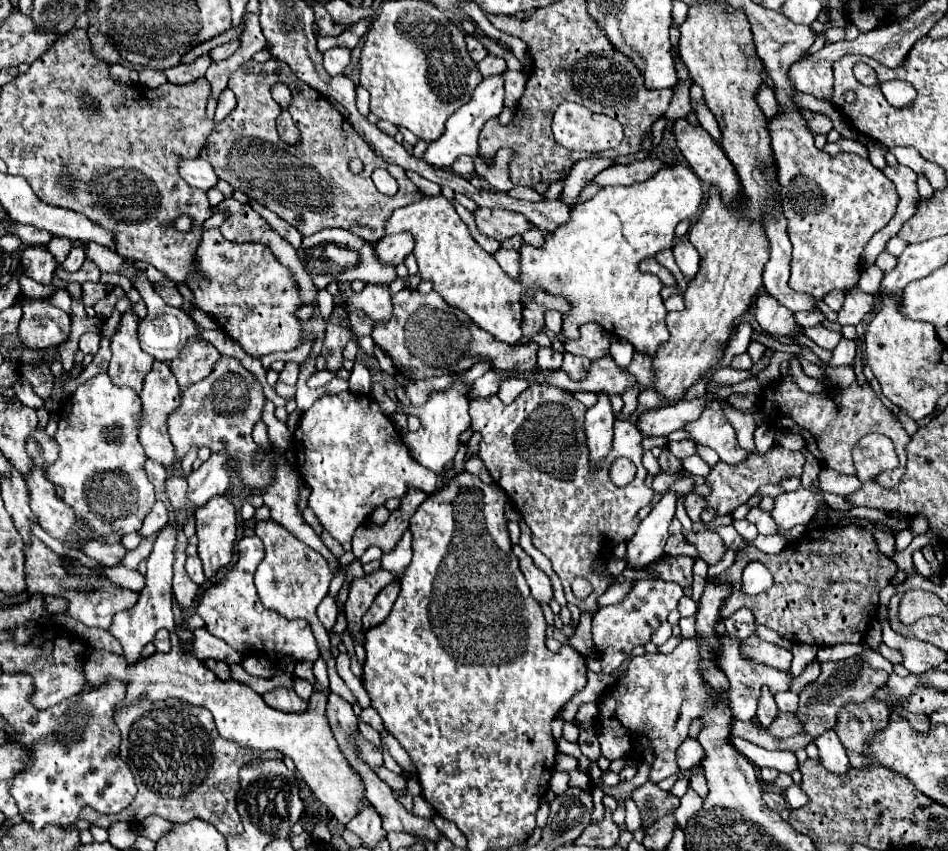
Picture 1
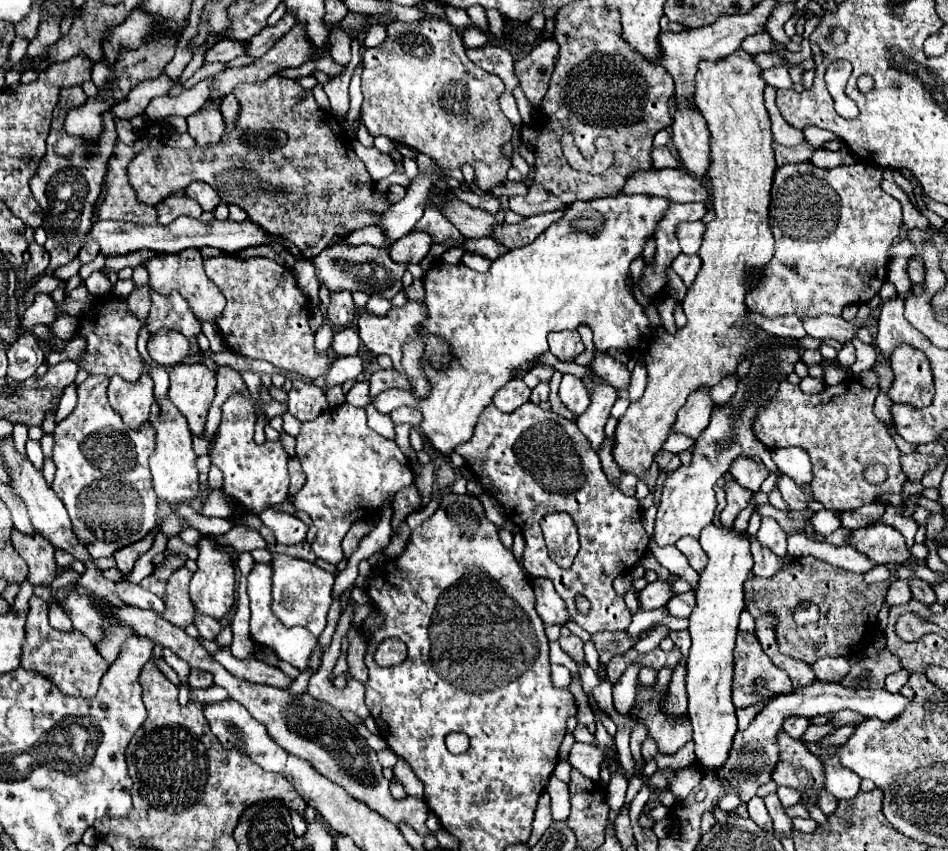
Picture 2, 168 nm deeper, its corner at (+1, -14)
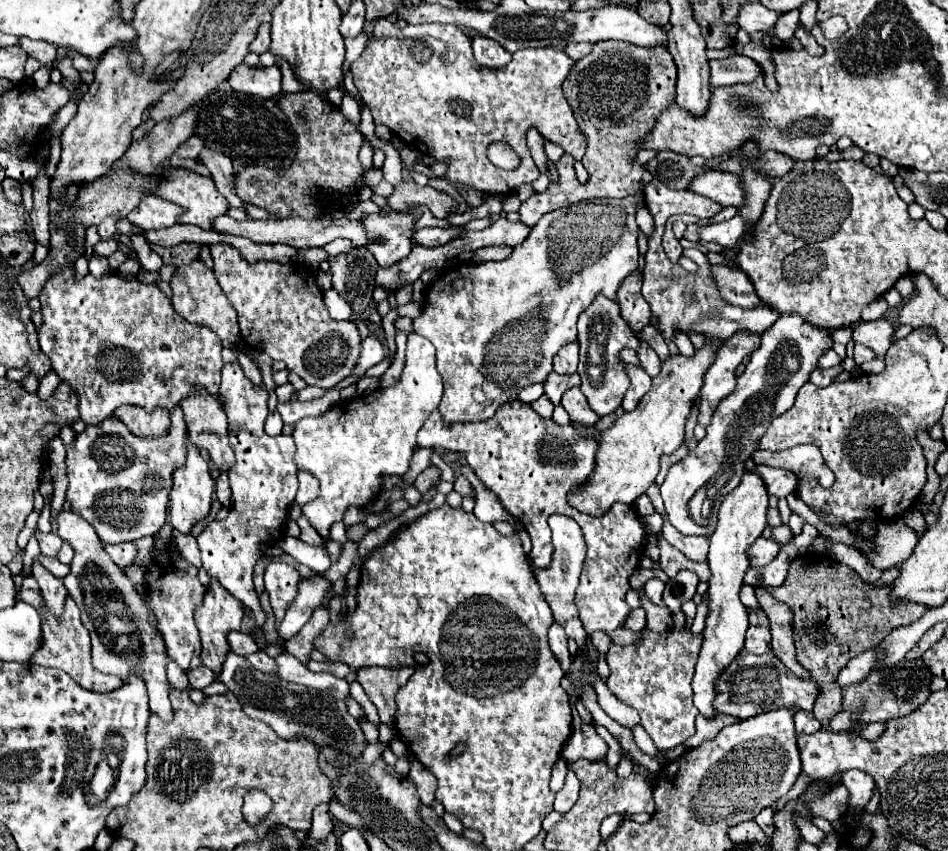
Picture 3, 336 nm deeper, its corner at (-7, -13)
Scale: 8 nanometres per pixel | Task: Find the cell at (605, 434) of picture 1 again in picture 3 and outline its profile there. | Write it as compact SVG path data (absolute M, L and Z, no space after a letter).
M596 295L586 311L578 319L578 343L580 343L580 363L578 373L582 377L582 393L590 407L602 417L612 413L622 405L622 397L628 391L626 363L620 359L620 351L626 347L638 347L638 339L632 337L630 327L620 317L620 307L616 301Z

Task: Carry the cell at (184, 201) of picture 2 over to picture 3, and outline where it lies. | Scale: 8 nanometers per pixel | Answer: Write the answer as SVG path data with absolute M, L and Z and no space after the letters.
M146 195L140 201L140 205L134 211L130 211L130 215L126 215L126 219L136 223L136 227L140 227L140 231L148 231L148 229L172 227L180 213L182 213L182 209L178 205L152 197L152 195Z

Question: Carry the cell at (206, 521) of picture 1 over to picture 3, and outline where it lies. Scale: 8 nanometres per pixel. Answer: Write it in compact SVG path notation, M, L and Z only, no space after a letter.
M212 579L210 587L208 587L208 593L204 597L204 603L202 603L202 607L196 609L194 619L196 619L198 631L200 631L200 639L202 639L202 653L200 653L202 665L212 669L216 673L216 677L220 675L220 667L222 667L222 663L226 659L226 653L230 651L226 635L228 635L228 631L238 631L240 629L242 617L244 617L244 613L242 613L240 601L234 599L218 581Z

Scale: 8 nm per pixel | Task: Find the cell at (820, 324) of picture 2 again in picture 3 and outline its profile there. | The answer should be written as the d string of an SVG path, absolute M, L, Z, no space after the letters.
M886 319L866 321L866 323L860 321L854 327L854 341L874 349L874 353L882 357L894 345L894 327Z

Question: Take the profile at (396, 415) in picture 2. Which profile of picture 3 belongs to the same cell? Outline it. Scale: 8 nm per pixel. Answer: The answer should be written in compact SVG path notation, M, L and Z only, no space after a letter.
M410 333L408 335L408 347L406 347L406 363L404 371L396 385L378 389L372 395L356 397L350 401L340 401L330 411L318 417L306 417L296 423L294 427L294 441L296 441L296 467L310 471L320 481L320 495L318 499L310 501L302 507L302 513L310 519L312 527L318 531L320 537L328 539L328 529L332 523L342 521L346 509L350 505L354 507L366 507L372 499L380 495L380 483L386 475L404 475L410 465L410 457L417 447L417 433L428 415L438 407L442 399L442 379L436 371L436 359L434 359L434 347L428 339Z

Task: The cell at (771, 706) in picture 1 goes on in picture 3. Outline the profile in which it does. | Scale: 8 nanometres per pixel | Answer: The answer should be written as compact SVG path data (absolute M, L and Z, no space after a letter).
M812 781L810 787L802 793L802 797L808 799L810 811L830 823L838 821L848 811L848 789L844 785L836 785L836 787L832 787L830 793L826 793L822 797L816 795L816 789L818 787Z

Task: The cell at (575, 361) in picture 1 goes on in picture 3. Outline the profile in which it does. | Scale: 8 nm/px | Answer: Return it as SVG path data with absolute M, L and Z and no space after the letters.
M572 387L572 389L568 389L568 391L564 393L564 397L562 397L562 407L568 411L568 415L570 415L570 419L572 419L574 423L594 425L594 423L600 419L600 415L596 415L596 413L588 407L588 401L586 401L586 397L582 395L580 387Z

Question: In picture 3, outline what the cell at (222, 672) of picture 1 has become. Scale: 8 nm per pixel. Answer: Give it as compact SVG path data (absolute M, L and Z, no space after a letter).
M200 665L200 667L188 671L188 679L190 679L190 687L192 687L192 689L204 689L204 687L208 687L210 683L214 683L216 677L214 677L214 673L212 673L208 667Z

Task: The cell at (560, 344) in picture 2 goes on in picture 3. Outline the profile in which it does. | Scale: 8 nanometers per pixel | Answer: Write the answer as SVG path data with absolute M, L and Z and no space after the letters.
M570 343L554 357L554 371L560 375L572 375L578 367L578 343Z

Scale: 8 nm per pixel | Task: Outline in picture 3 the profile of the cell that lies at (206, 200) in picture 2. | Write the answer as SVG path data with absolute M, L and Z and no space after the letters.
M166 167L166 169L158 171L158 177L160 177L160 183L156 189L152 189L152 195L166 199L166 201L172 201L184 209L178 223L192 223L192 225L198 225L202 229L212 229L214 219L228 211L228 201L218 193L218 189L210 177L204 177L196 171L182 169L182 167L178 167L178 169Z

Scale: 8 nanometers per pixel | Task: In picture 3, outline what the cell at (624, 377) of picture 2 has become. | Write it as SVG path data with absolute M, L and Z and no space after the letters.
M628 365L626 371L628 371L628 377L630 377L632 385L630 385L630 389L628 389L628 393L626 393L624 401L622 401L622 409L624 409L624 411L634 411L636 405L640 403L642 395L648 393L652 379L648 377L648 373L646 373L642 367Z

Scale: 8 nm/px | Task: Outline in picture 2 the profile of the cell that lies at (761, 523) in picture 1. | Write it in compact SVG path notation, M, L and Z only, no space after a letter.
M750 536L750 548L752 548L752 556L754 556L754 568L752 572L756 576L774 576L782 567L783 559L772 552L768 552L768 548L760 548L760 544L756 544L756 538Z

